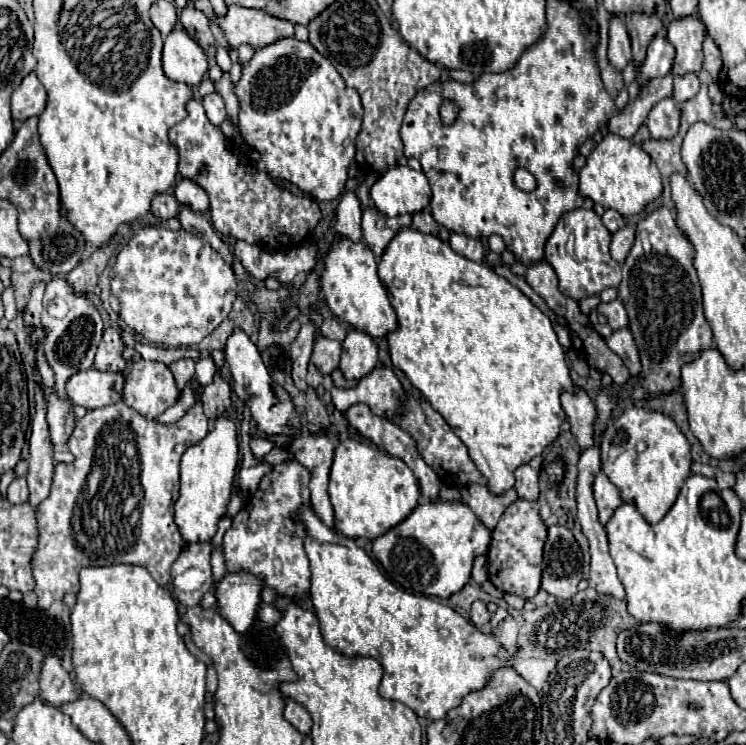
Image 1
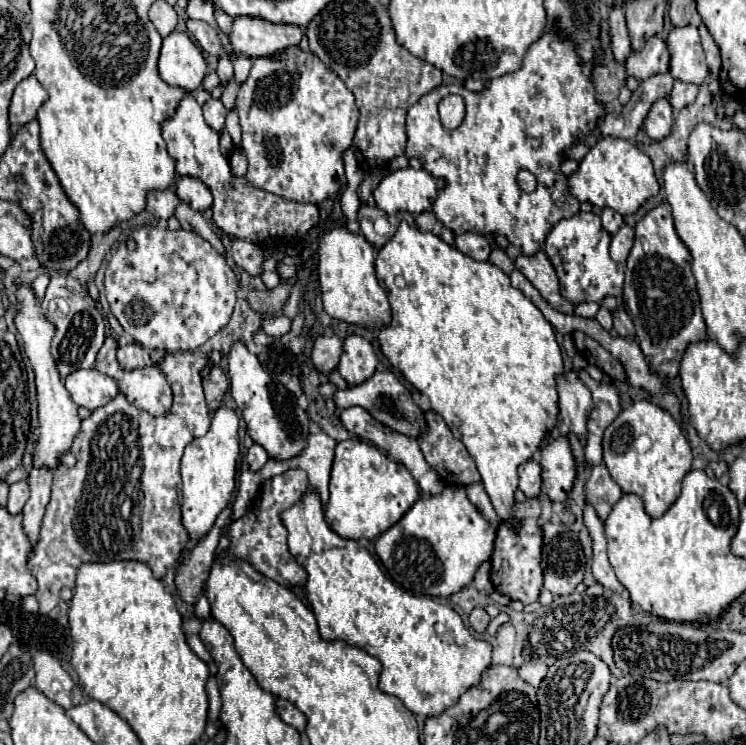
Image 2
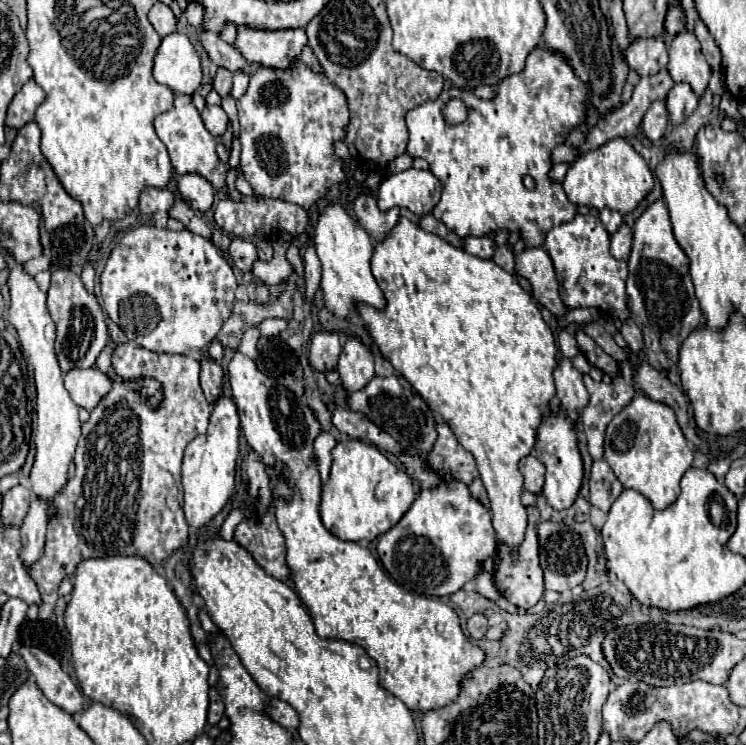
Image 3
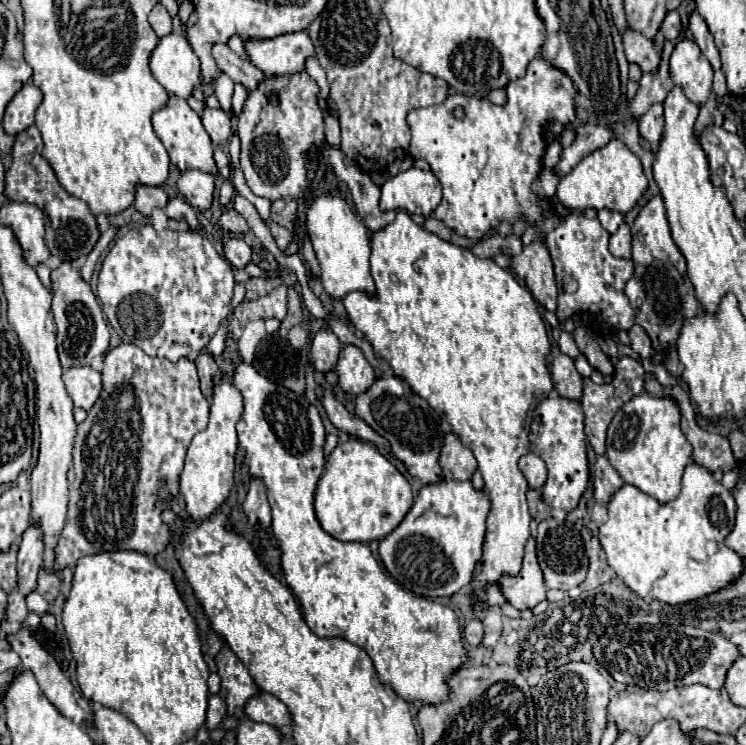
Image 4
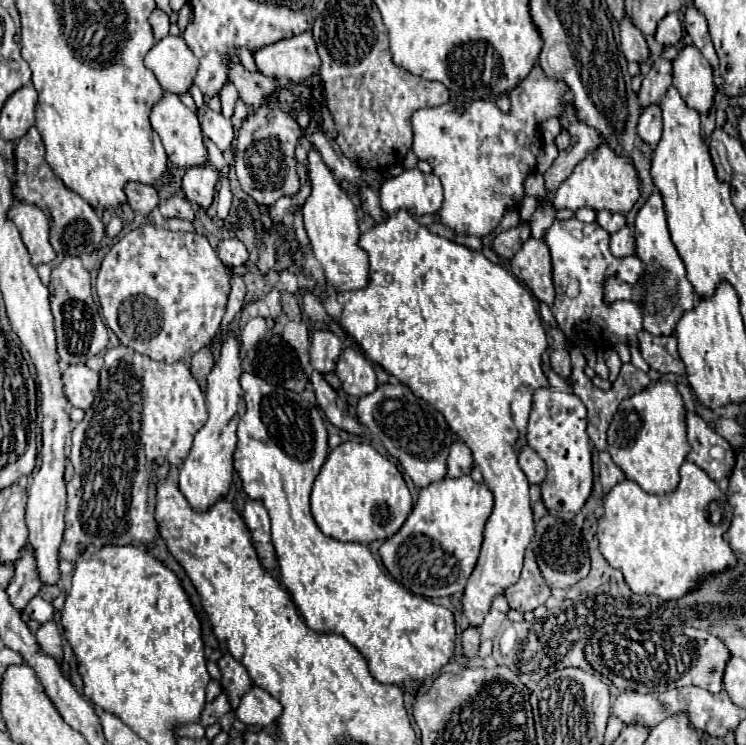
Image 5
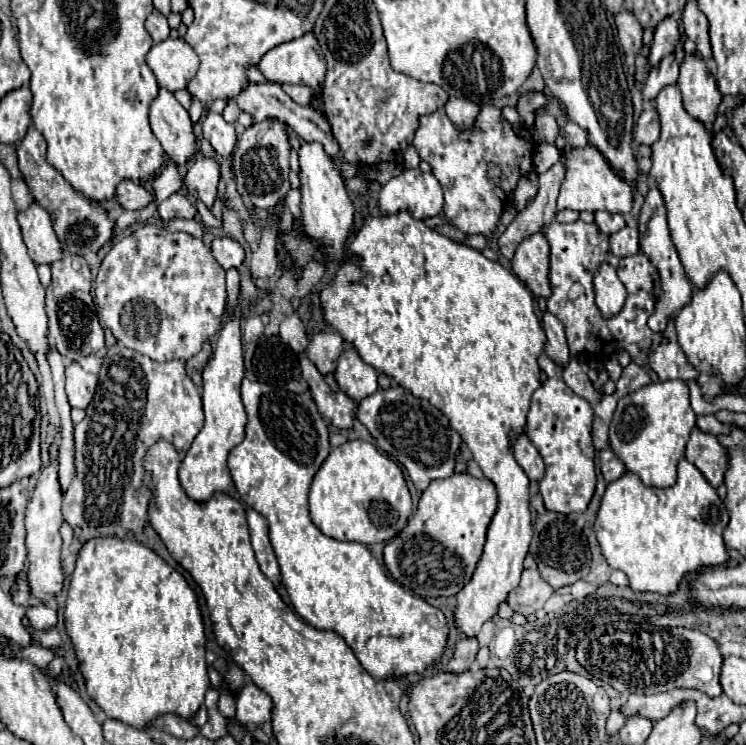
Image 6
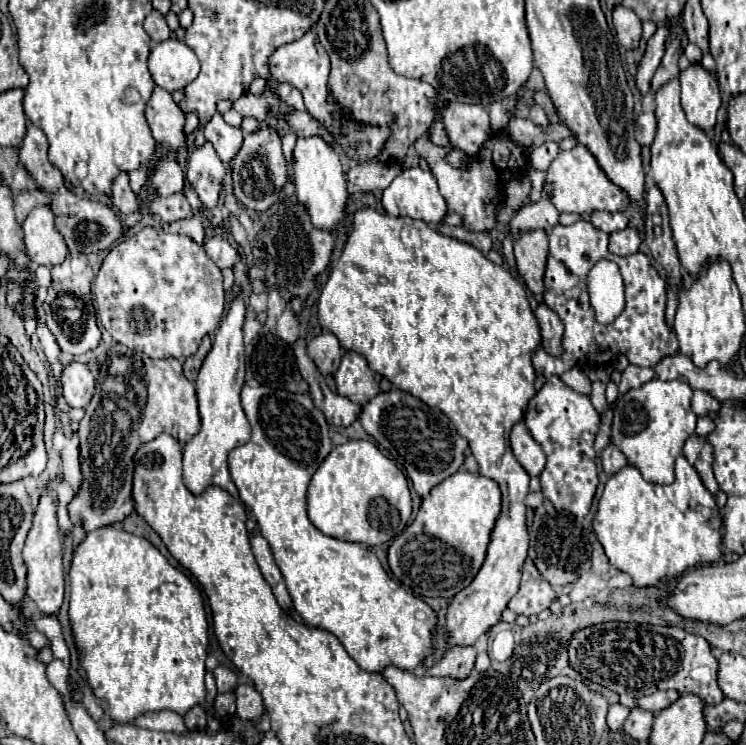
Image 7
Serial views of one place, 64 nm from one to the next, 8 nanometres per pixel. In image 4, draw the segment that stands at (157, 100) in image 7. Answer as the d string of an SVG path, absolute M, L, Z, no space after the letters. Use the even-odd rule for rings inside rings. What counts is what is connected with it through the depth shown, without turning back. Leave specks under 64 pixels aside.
M170 96L166 108L158 110L158 112L152 116L152 124L154 124L156 136L162 140L162 144L164 144L166 150L168 150L170 162L172 162L180 172L186 172L186 170L196 168L196 170L202 170L202 172L210 172L210 174L214 174L216 178L220 176L218 166L216 166L214 156L212 156L212 152L214 152L212 138L210 138L208 132L204 130L200 116L188 106L188 102L186 102L184 98Z

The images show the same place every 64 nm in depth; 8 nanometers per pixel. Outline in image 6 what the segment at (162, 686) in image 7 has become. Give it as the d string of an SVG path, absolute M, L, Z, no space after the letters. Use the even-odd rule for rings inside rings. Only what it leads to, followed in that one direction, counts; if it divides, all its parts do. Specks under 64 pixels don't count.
M88 540L76 558L66 600L66 632L74 644L88 696L108 714L134 728L150 728L162 714L190 720L210 686L204 658L204 624L188 582L156 552L136 540Z

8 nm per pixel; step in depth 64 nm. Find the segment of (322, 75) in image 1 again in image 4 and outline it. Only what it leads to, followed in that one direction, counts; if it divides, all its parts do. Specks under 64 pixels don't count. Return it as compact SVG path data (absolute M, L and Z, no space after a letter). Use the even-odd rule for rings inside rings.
M306 70L290 74L290 76L266 76L254 90L250 90L244 108L238 116L238 128L236 132L240 134L240 166L244 172L244 178L248 186L252 188L254 194L268 198L268 200L296 200L300 204L308 204L312 198L312 184L308 180L308 170L306 164L310 162L316 172L324 170L322 162L322 152L326 144L326 134L324 134L324 118L338 116L336 110L330 106L330 98L326 98L326 108L320 108L320 88L318 84L306 74Z

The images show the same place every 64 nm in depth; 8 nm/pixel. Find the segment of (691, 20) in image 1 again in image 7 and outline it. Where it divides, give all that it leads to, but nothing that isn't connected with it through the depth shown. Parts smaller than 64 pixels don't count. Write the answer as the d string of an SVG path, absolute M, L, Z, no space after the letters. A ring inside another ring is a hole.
M690 64L680 72L680 84L686 118L704 132L710 132L716 124L716 112L720 108L720 90L716 78L700 64Z

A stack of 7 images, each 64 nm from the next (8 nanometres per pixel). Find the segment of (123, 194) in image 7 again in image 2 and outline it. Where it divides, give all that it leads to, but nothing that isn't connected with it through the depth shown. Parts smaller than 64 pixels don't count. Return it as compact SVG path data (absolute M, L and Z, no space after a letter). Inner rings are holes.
M152 190L148 194L146 210L150 214L154 214L156 218L166 218L168 220L174 214L178 204L180 204L180 200L172 190Z

